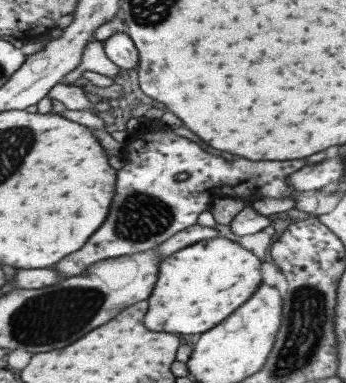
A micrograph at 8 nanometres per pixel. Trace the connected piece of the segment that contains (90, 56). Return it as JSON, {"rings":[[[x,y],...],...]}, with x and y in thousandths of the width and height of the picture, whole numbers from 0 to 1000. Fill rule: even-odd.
{"rings":[[[266,104],[246,115],[231,167],[223,172],[223,188],[185,198],[176,217],[188,222],[211,219],[223,191],[240,185],[272,188],[324,209],[335,198],[347,198],[344,178],[327,162],[318,162],[315,151],[306,151],[295,107]]]}

